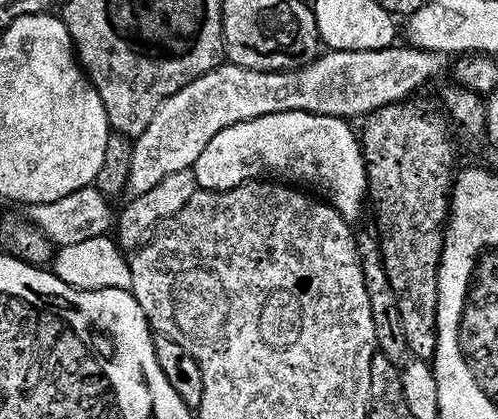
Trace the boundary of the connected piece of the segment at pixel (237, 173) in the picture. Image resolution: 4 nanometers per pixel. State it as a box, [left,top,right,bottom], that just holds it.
[194,110,368,223]

